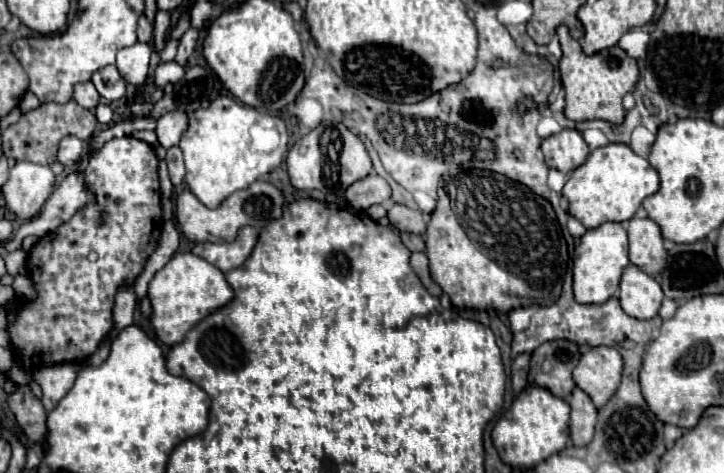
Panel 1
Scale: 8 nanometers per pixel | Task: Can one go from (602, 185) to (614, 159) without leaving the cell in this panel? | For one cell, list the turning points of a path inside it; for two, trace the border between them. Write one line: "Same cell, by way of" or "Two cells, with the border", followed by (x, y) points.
Same cell, by way of (614, 174)

